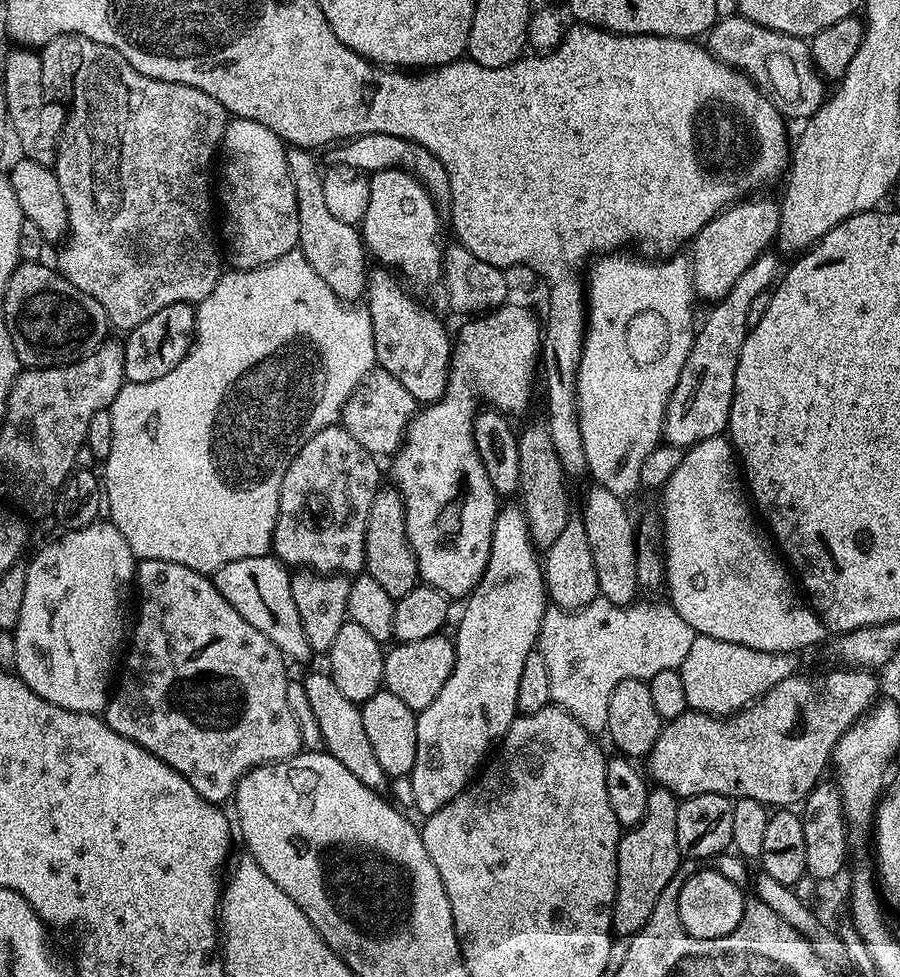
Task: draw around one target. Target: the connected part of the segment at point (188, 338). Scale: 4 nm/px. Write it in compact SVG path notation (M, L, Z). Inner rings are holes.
M174 302L174 306L165 306L158 314L150 314L146 322L134 326L123 337L124 346L124 379L129 384L154 382L162 374L170 374L182 358L192 349L196 338L196 308L190 304Z

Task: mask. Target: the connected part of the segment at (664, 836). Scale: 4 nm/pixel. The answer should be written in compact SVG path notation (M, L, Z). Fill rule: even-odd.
M653 787L646 798L646 814L642 822L635 824L621 835L618 846L618 858L616 859L616 897L612 907L612 930L617 937L631 938L650 922L650 914L654 914L654 902L666 890L666 882L674 878L674 874L680 869L682 857L678 850L678 806L680 800L673 792Z

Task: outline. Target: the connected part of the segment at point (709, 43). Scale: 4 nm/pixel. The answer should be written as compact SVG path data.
M737 14L717 19L712 31L707 33L706 47L724 64L751 78L780 115L789 121L807 122L824 105L826 81L814 66L807 39L758 26L758 22L750 22L745 16Z

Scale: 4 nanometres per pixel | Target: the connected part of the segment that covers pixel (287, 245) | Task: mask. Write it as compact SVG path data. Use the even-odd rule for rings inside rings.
M239 118L229 119L224 131L222 160L224 156L224 212L228 217L224 220L222 236L228 239L226 256L232 259L231 267L257 268L266 266L282 254L293 251L300 243L300 227L298 226L298 202L294 182L290 182L290 170L286 166L286 144L274 130L266 130L262 122L250 122Z

